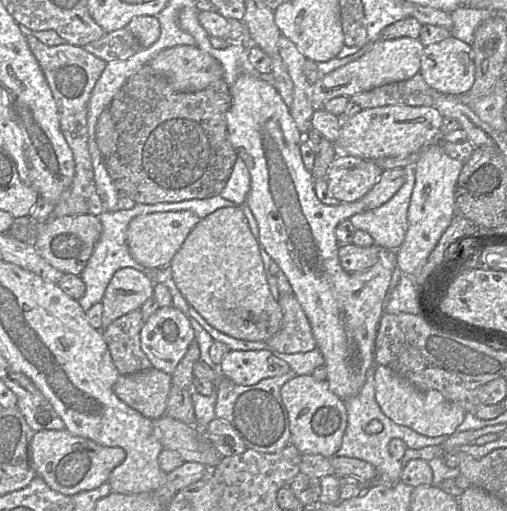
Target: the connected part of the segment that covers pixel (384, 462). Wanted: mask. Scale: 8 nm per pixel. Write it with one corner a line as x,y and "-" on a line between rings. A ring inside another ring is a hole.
374,367
370,368
366,375
366,381
360,391
353,397
343,400
347,411
347,427
345,429
340,449
335,456
356,458
372,464
377,477
383,483
396,483
400,481
404,468
401,460
394,459
389,452
389,442
394,438
403,440
410,449
420,449
426,446
441,445
450,436
441,435
437,437
428,437
417,433
413,429
398,425
389,419
380,409
375,399
375,379
-
372,420
378,420
382,424
382,430
378,433
366,433
366,425

